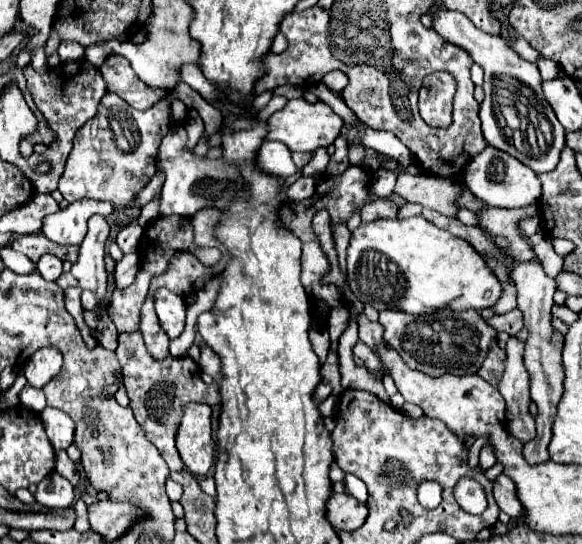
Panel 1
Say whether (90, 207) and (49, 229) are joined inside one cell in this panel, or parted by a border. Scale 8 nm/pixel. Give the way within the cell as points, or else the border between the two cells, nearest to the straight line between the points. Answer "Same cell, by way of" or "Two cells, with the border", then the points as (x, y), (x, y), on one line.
Same cell, by way of (69, 215)

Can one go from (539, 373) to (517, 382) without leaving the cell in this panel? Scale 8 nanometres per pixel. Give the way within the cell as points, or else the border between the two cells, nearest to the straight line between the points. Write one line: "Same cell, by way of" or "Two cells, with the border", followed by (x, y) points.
Two cells, with the border (524, 342), (523, 362), (525, 368), (527, 369), (528, 377), (530, 378), (530, 397), (532, 401)

